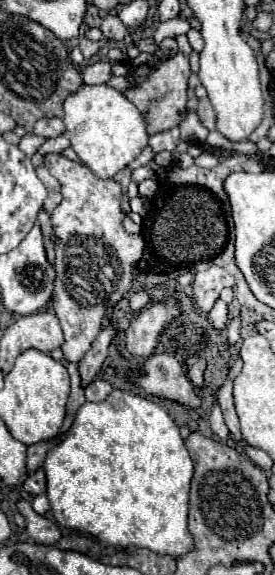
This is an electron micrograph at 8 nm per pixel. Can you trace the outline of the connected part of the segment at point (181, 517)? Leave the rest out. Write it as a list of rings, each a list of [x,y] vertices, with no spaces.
[[[113,389],[105,401],[81,405],[65,441],[49,451],[43,469],[47,473],[51,511],[61,527],[95,535],[105,545],[143,547],[157,555],[171,555],[173,559],[195,549],[187,529],[193,461],[179,435],[179,427],[157,403],[129,391]]]

